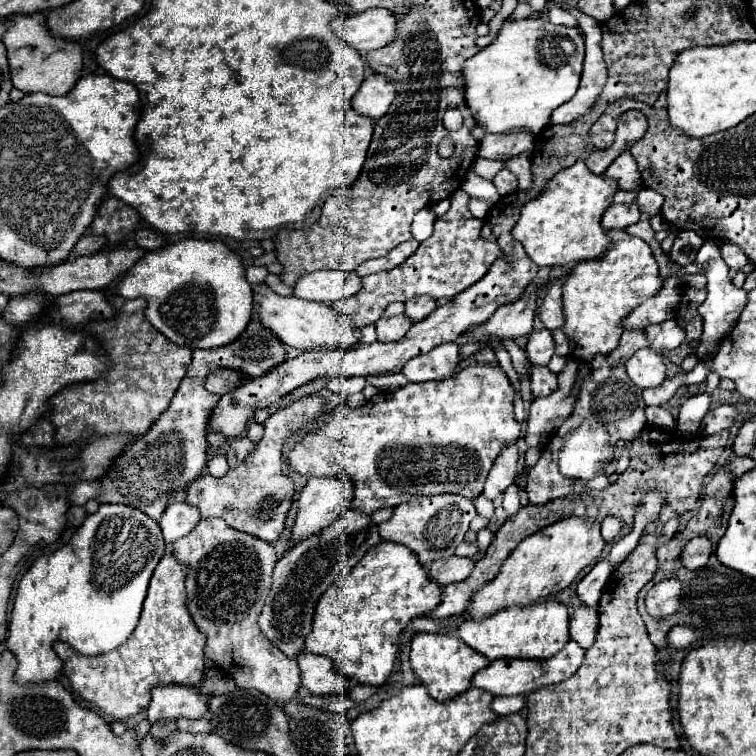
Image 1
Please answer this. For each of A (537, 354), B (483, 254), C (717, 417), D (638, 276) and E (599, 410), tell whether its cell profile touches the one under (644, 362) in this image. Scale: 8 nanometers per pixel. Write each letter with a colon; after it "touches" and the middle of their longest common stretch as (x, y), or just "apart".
A: apart
B: apart
C: apart
D: apart
E: touches (631, 379)

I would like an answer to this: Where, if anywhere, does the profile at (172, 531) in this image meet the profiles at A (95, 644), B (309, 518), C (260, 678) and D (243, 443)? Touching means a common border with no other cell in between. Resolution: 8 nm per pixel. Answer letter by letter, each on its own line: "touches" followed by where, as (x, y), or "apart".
A: touches (161, 534)
B: apart
C: touches (187, 534)
D: apart

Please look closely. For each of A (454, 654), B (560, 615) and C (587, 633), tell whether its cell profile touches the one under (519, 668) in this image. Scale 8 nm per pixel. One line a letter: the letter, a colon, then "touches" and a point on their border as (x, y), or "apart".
A: touches (477, 672)
B: touches (532, 660)
C: touches (578, 644)

